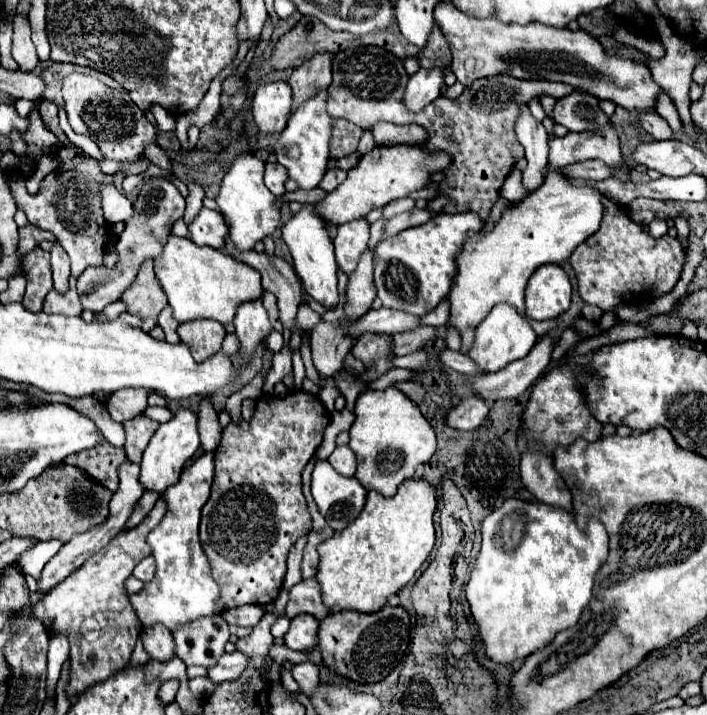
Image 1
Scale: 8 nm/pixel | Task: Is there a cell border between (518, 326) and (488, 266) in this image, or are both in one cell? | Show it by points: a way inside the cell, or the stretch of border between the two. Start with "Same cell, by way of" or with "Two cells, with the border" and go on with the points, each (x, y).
Two cells, with the border (476, 326), (498, 304), (512, 305), (518, 309), (520, 314), (524, 314)

